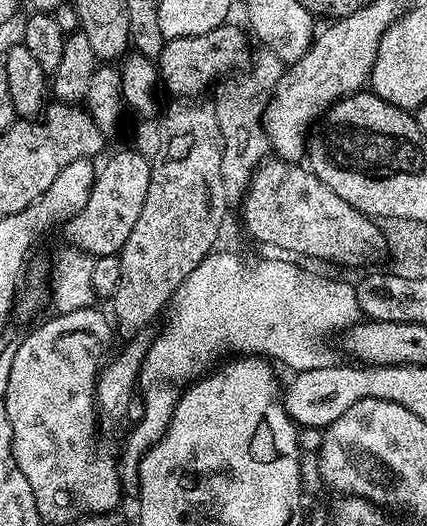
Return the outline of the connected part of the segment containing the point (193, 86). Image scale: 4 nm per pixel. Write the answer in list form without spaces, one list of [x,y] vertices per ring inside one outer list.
[[[234,22],[222,24],[217,30],[209,30],[205,37],[186,36],[166,41],[157,58],[159,78],[164,89],[172,92],[175,98],[195,98],[218,76],[231,72],[248,63],[247,36]]]

